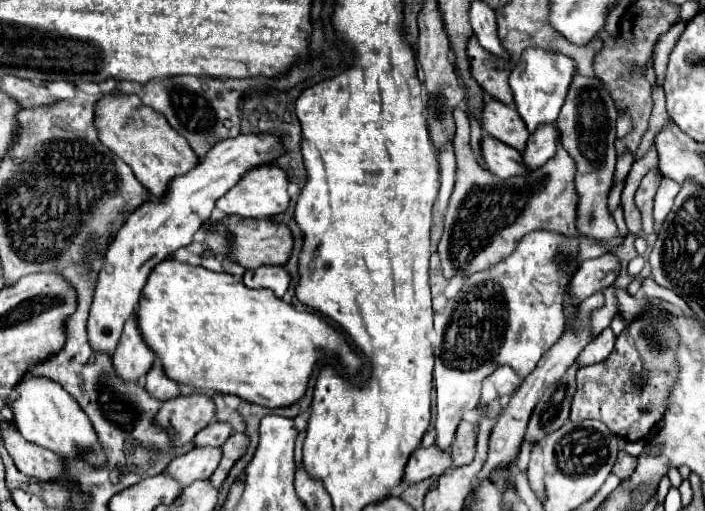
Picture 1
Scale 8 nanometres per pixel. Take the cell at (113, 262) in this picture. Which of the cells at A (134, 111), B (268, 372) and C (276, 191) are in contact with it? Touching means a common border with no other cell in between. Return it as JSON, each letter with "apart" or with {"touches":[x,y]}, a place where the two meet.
{"A":{"touches":[172,178]},"B":{"touches":[147,279]},"C":{"touches":[239,179]}}

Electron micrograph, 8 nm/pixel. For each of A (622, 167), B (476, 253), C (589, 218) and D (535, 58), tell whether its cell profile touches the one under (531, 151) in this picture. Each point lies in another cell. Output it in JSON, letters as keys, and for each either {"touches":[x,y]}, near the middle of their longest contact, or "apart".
{"A":"apart","B":{"touches":[549,159]},"C":{"touches":[559,130]},"D":{"touches":[542,124]}}

